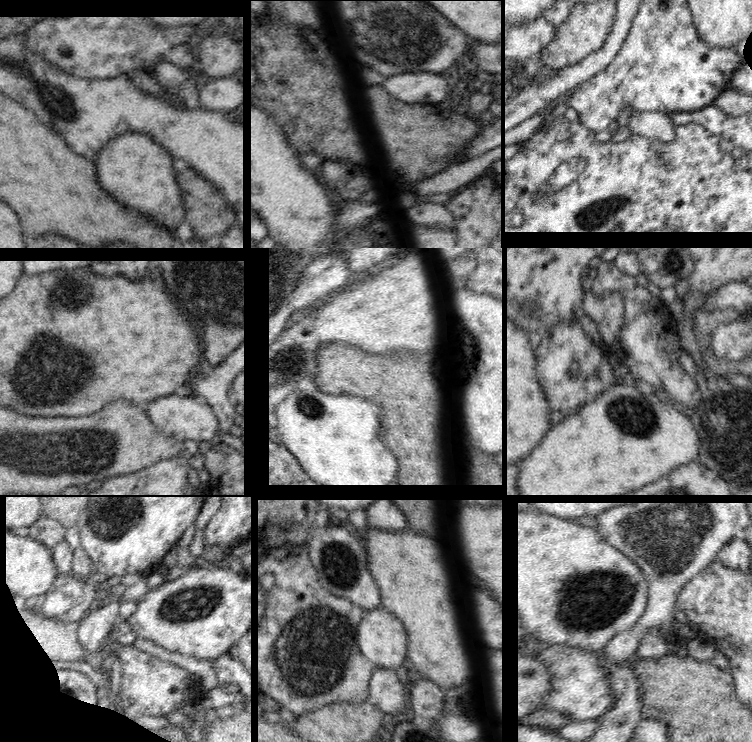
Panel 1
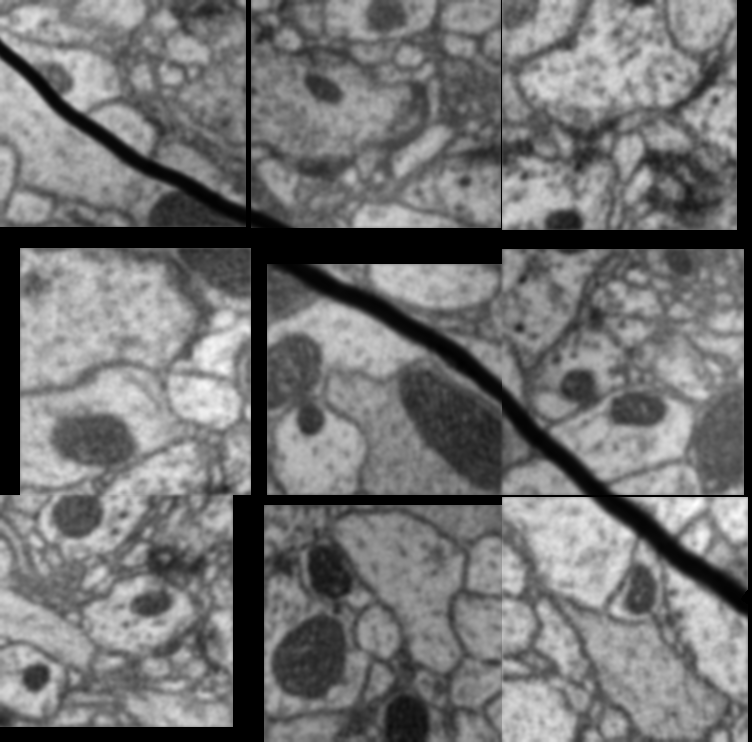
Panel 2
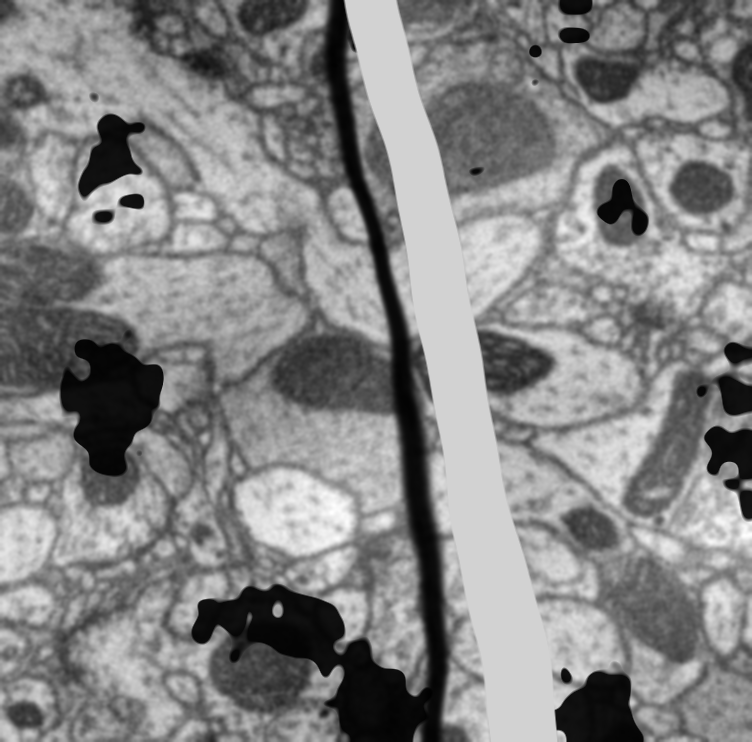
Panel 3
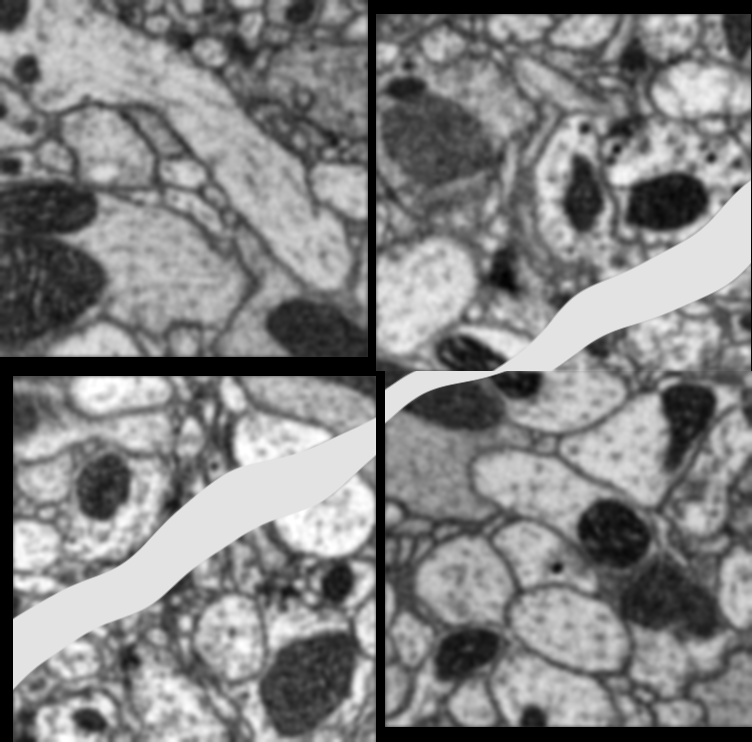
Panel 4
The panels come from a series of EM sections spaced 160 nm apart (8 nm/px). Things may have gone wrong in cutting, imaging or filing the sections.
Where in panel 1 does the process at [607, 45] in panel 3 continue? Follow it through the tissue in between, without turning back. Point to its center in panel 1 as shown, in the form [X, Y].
[586, 29]

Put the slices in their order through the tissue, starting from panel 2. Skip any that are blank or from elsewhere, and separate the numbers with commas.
2, 1, 4, 3

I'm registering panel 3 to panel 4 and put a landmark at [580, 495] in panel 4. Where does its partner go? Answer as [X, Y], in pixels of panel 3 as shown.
[560, 495]

